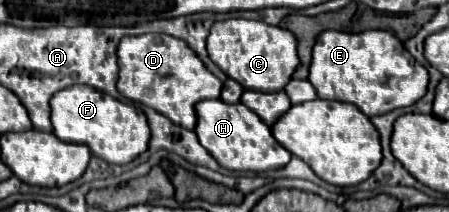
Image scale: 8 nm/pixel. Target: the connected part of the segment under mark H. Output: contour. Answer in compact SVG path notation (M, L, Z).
M203 100L197 104L197 128L201 146L227 170L235 172L267 172L285 166L291 152L285 150L271 134L269 126L257 118L245 104L225 104L223 100Z

